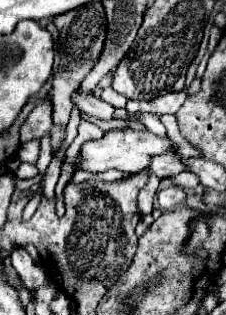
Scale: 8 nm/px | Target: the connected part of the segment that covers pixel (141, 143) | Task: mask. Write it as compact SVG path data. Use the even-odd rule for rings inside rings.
M123 129L123 131L107 131L99 141L87 141L81 147L81 157L83 157L83 171L107 171L107 169L119 169L127 173L139 173L149 167L151 157L163 155L167 151L175 151L175 145L171 143L169 137L159 137L149 131L135 131L135 129Z

